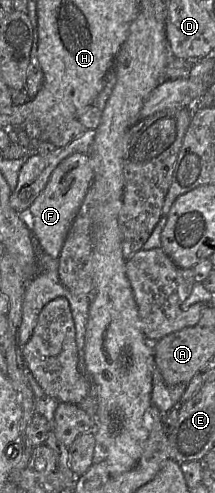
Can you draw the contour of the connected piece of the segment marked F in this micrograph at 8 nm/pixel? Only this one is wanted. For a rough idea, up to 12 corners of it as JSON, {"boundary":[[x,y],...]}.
{"boundary":[[88,154],[63,159],[27,210],[58,258],[93,181]]}

